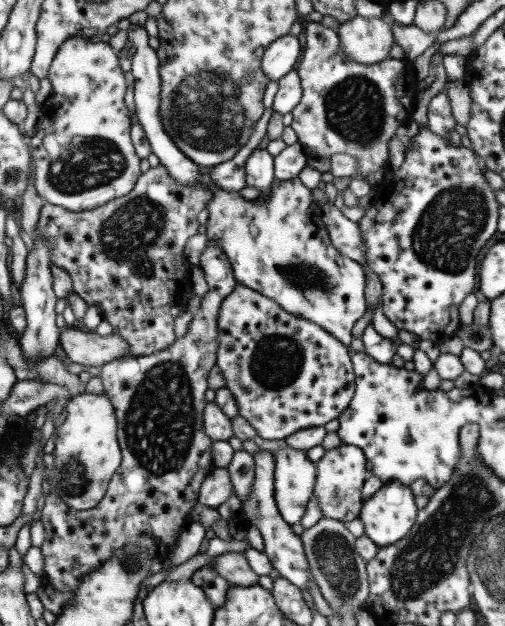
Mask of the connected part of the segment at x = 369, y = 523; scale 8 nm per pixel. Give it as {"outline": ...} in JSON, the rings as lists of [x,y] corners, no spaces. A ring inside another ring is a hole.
{"outline":[[[396,480],[383,483],[368,499],[361,501],[357,518],[362,522],[364,536],[379,547],[392,545],[403,538],[416,519],[417,509],[409,486]]]}

